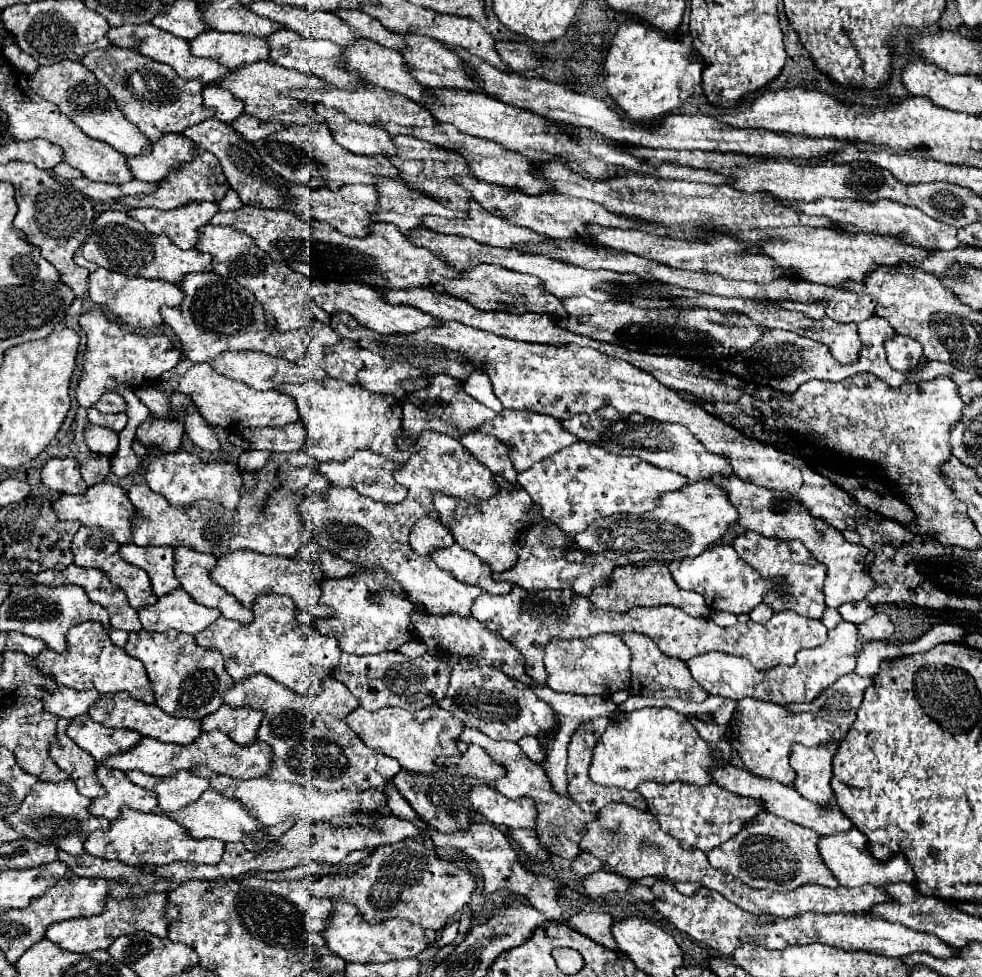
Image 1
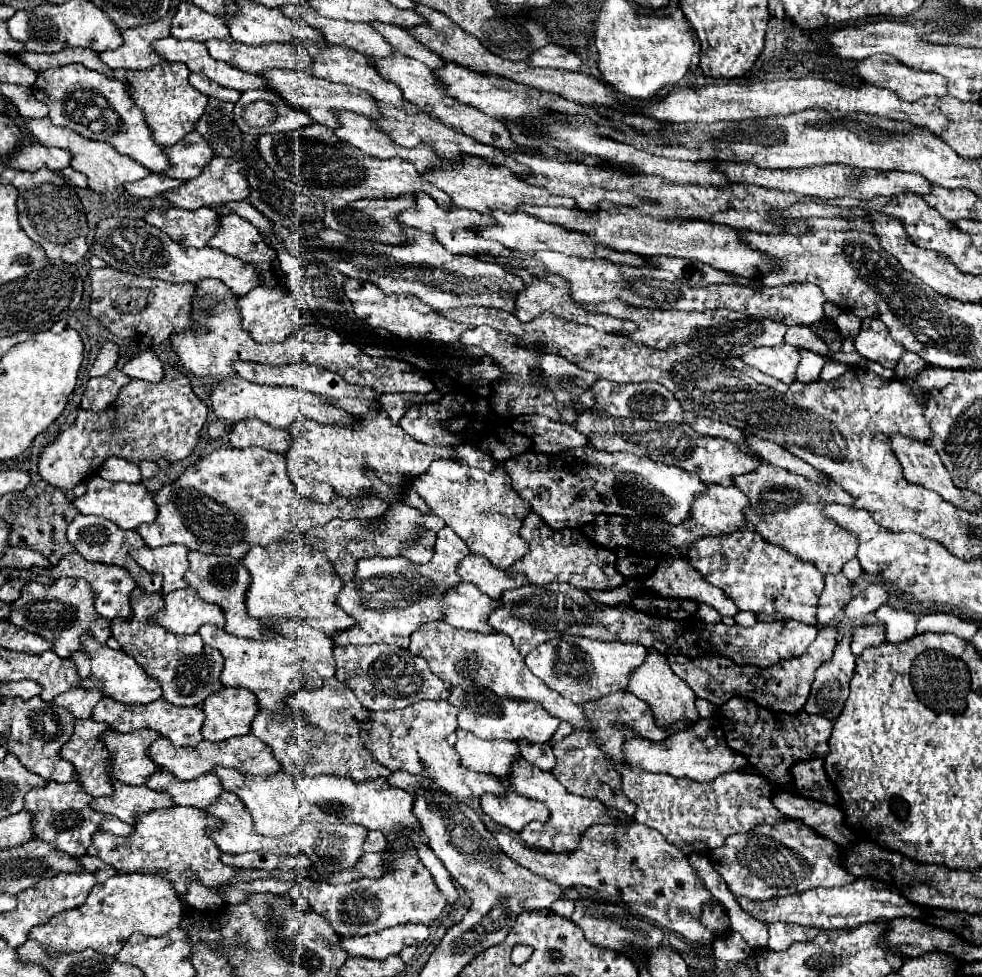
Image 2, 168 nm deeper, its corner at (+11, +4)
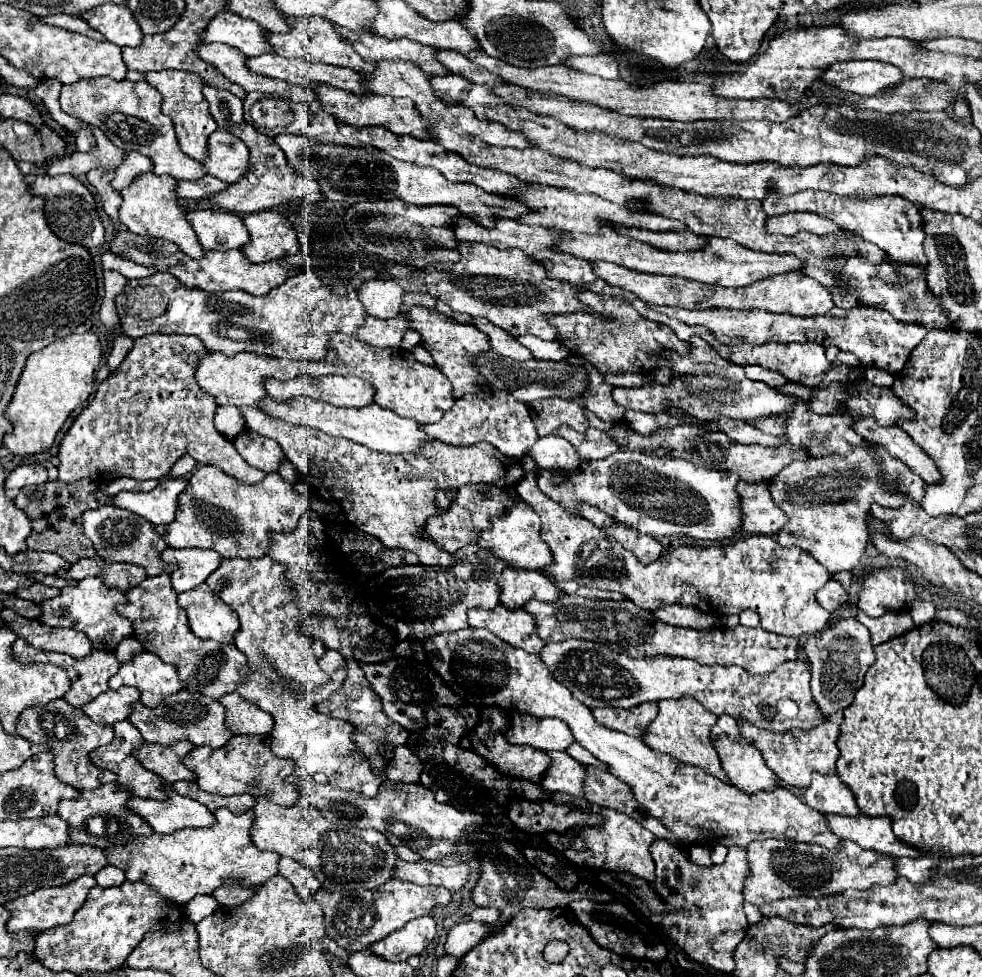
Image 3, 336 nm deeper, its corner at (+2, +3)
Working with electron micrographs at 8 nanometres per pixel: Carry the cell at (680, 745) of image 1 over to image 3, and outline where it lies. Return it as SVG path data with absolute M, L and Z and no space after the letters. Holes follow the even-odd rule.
M718 716L718 722L714 724L712 728L712 746L716 748L718 756L720 756L720 762L722 762L722 768L724 772L728 774L730 778L730 784L740 788L742 792L748 792L748 794L754 794L754 792L762 792L762 790L768 790L770 788L778 788L778 778L774 776L774 772L766 766L762 754L758 752L758 748L754 748L744 736L742 732L738 732L738 724L732 716Z

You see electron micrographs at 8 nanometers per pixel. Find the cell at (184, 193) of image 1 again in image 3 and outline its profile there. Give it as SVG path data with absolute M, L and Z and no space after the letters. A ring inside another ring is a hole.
M242 122L242 124L232 124L228 128L235 136L246 142L246 146L250 148L250 168L246 172L246 176L242 176L238 182L230 184L224 192L214 194L210 200L214 204L218 204L224 210L230 212L240 212L240 214L254 214L254 212L262 212L268 210L272 206L284 206L290 200L304 200L309 204L318 203L318 195L320 195L320 186L314 178L306 178L296 174L288 162L284 152L280 150L280 146L274 142L274 138L258 132L252 124Z

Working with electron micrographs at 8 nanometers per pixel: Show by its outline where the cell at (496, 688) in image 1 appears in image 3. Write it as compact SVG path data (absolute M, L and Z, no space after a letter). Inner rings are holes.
M516 714L512 718L512 732L510 732L512 744L528 744L534 748L540 748L544 752L552 750L568 750L576 740L566 724L558 718L532 718L526 714Z

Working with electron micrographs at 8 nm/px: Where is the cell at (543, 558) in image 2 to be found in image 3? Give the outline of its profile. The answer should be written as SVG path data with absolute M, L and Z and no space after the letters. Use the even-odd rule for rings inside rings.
M534 470L524 474L516 484L516 490L542 520L540 538L554 554L554 562L546 570L556 580L574 580L580 586L620 592L646 612L656 612L666 604L694 606L700 612L724 616L754 610L760 614L760 626L764 630L782 636L802 638L818 634L828 626L830 614L818 606L814 594L828 582L830 574L818 560L800 548L782 548L770 536L748 536L728 546L670 548L664 550L658 560L642 564L632 552L624 550L614 538L602 534L592 522L582 516L570 516L562 504L546 496L538 488Z

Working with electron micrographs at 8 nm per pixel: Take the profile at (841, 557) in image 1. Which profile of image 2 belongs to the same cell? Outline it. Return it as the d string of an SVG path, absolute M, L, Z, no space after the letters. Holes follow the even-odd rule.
M761 465L757 471L737 475L735 485L749 499L749 509L745 515L755 531L761 533L765 541L779 545L789 553L797 555L799 559L817 565L823 575L841 573L843 565L857 555L857 539L849 531L841 529L837 523L821 515L821 509L827 503L853 503L853 499L841 487L835 487L833 481L813 483L781 467Z

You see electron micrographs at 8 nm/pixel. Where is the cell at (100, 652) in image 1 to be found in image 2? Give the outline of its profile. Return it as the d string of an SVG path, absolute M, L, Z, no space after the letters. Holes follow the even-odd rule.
M85 633L81 637L83 651L77 655L77 651L71 655L75 667L79 669L81 677L81 687L85 689L101 689L105 691L107 697L113 697L121 703L153 703L161 697L161 687L155 679L151 679L137 663L133 657L129 657L123 651L115 651L107 645L101 645L93 639L93 635Z

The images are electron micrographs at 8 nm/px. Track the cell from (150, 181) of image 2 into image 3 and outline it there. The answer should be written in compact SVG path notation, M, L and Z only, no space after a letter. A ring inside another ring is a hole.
M208 174L198 182L178 182L176 190L178 190L178 196L182 196L182 198L200 200L200 198L210 198L210 196L222 192L226 186L228 186L228 182L222 182Z

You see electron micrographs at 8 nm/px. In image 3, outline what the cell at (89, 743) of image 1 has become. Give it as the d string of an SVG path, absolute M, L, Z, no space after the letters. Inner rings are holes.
M178 742L170 748L158 746L158 744L144 744L136 754L142 766L146 766L150 772L162 776L166 784L174 784L178 780L194 782L194 772L184 764L184 758L194 750L194 744L190 742Z

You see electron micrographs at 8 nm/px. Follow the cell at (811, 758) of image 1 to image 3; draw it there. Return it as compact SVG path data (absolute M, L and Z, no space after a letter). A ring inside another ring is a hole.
M814 774L812 784L804 794L804 802L822 814L836 814L836 816L860 814L854 794L846 784L840 782L838 776Z

